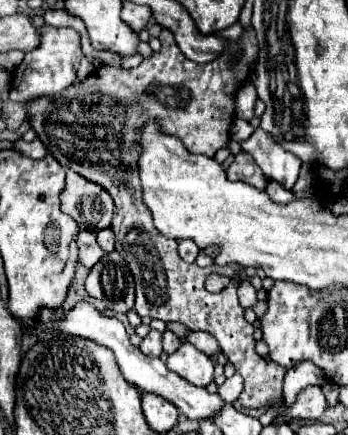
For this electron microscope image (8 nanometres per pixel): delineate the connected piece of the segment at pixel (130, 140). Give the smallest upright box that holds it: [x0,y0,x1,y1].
[25,29,283,409]

